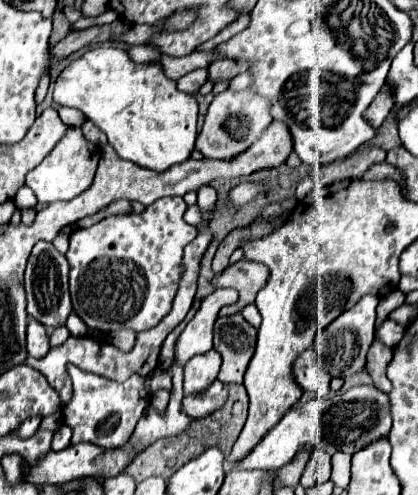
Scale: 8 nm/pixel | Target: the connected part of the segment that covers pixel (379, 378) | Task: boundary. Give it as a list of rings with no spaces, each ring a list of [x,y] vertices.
[[[373,342],[369,348],[369,356],[367,356],[367,372],[373,378],[373,384],[383,390],[389,392],[391,390],[391,382],[385,376],[385,368],[393,358],[393,350],[389,350],[385,344],[381,342]]]

